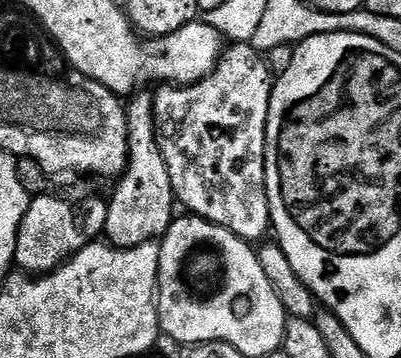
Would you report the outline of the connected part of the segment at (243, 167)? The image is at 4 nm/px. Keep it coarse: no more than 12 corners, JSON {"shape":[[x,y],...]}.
{"shape":[[251,43],[154,92],[187,211],[249,242],[272,226],[274,72]]}

